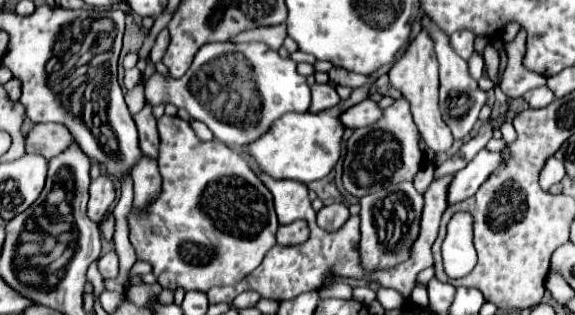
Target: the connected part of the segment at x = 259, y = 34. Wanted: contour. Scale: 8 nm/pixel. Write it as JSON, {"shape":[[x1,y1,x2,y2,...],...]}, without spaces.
{"shape":[[274,25,274,27,254,27,250,31,242,31,238,35,234,35,234,43,240,41,262,41,268,47,272,47,274,51,278,51,282,47,282,41,286,37,286,25]]}

